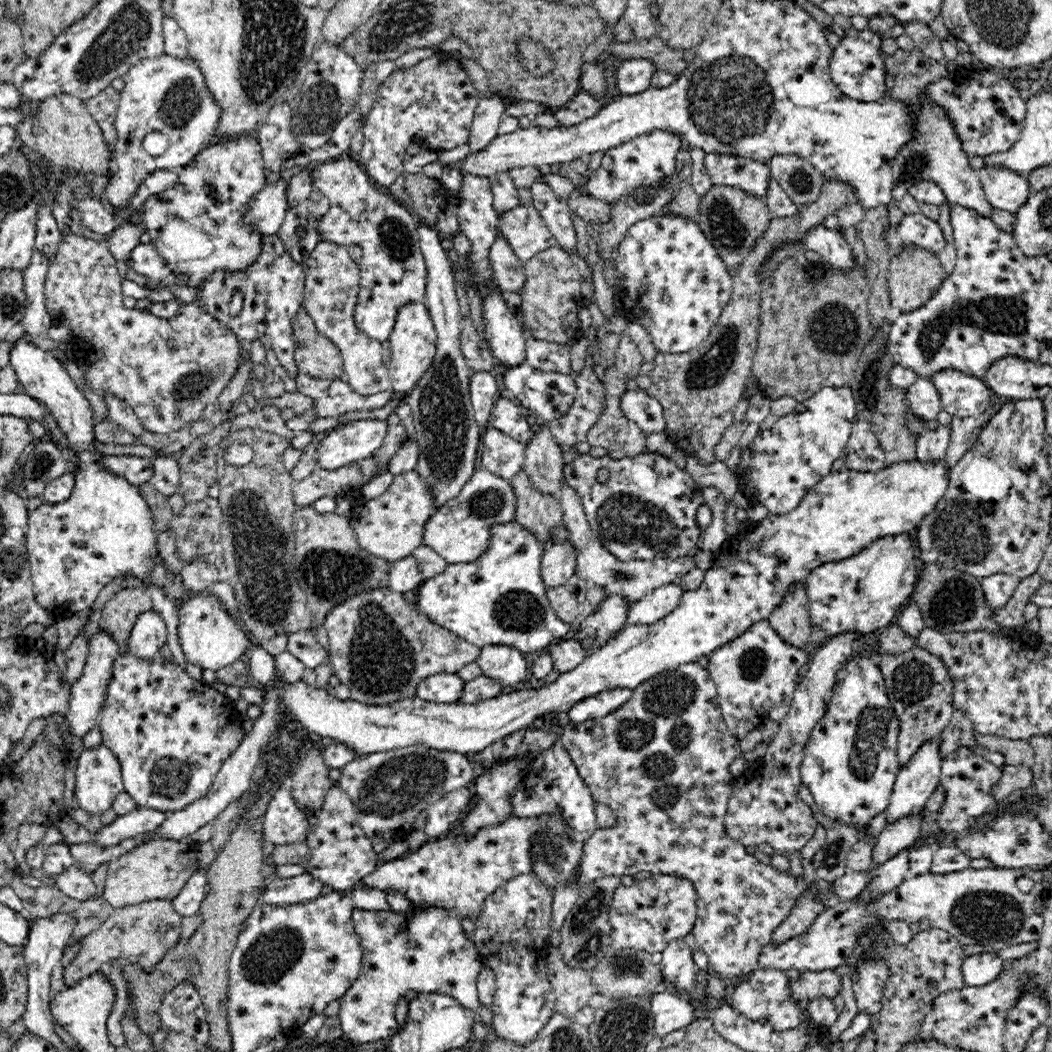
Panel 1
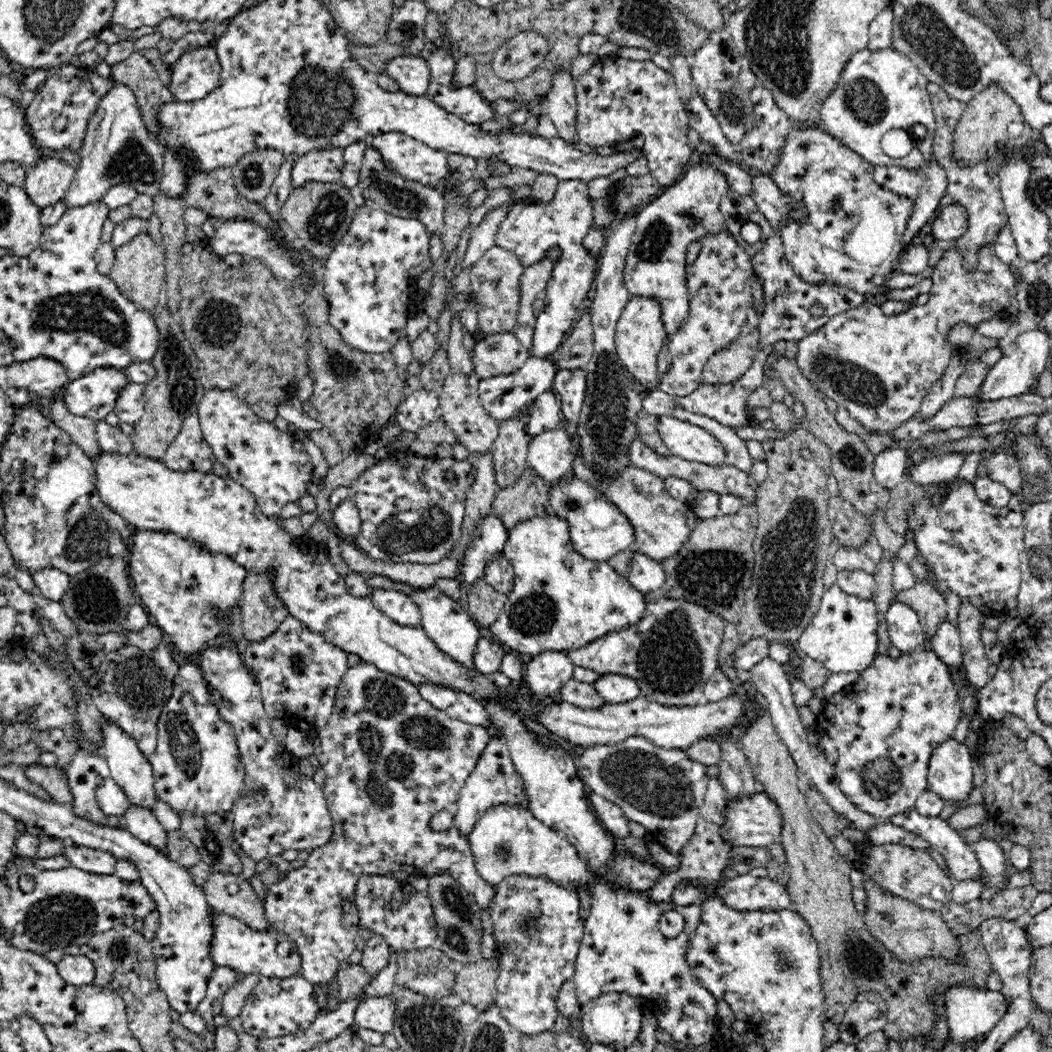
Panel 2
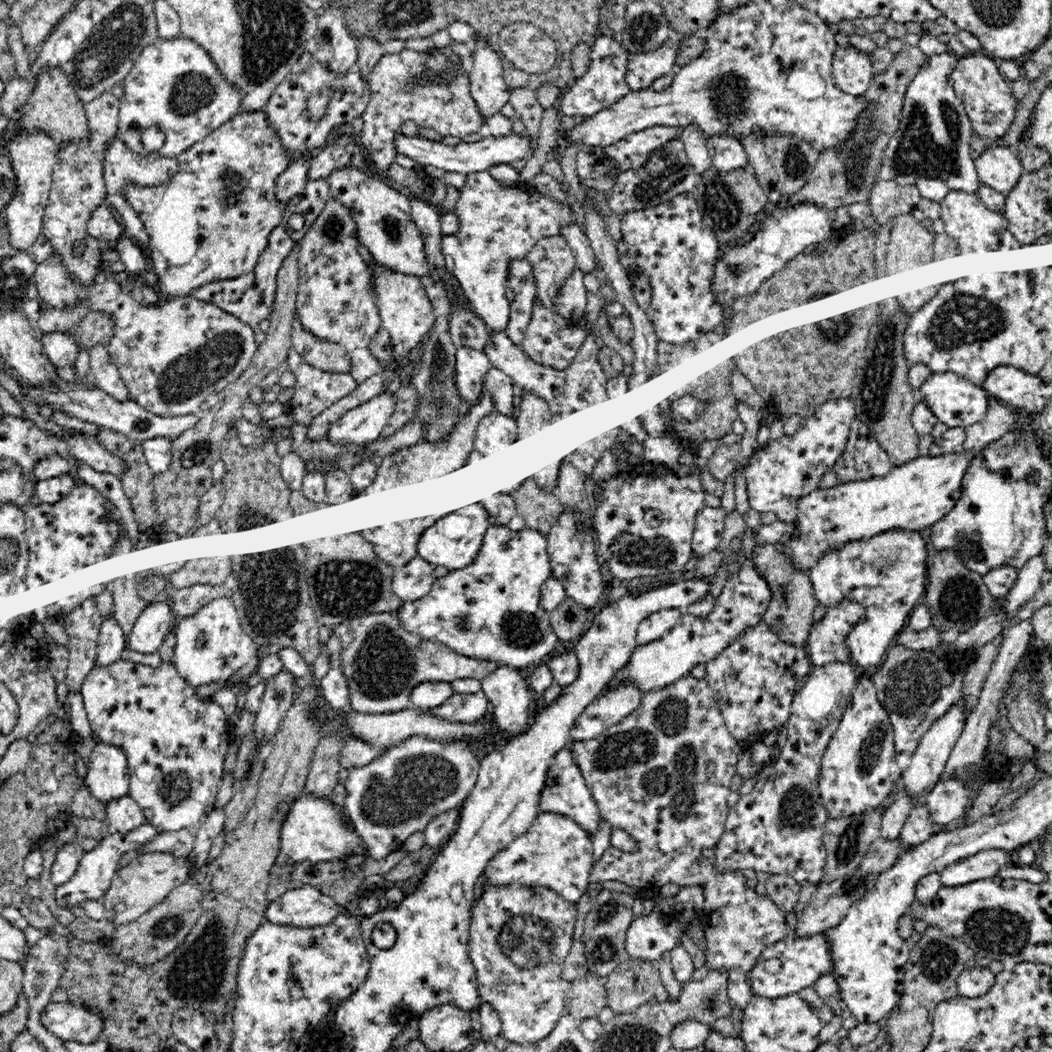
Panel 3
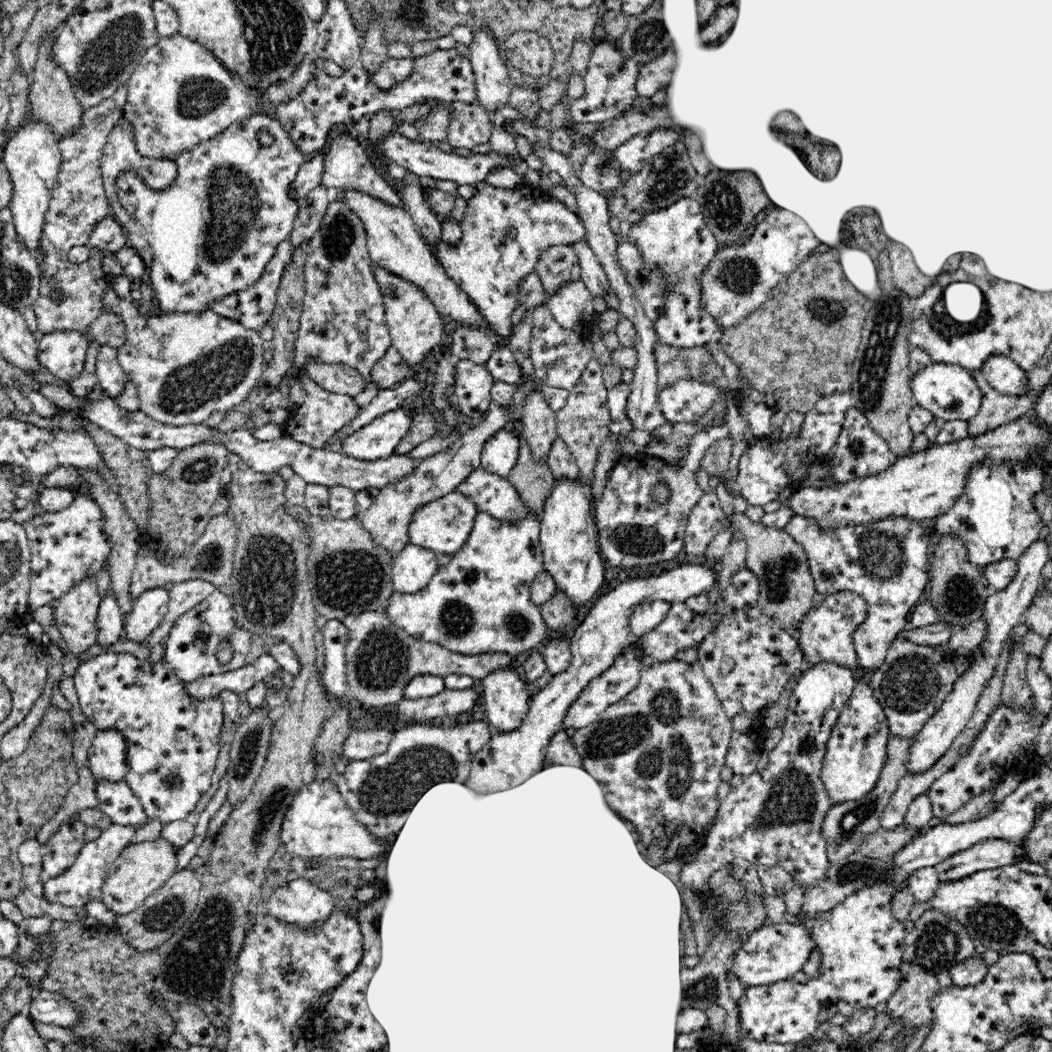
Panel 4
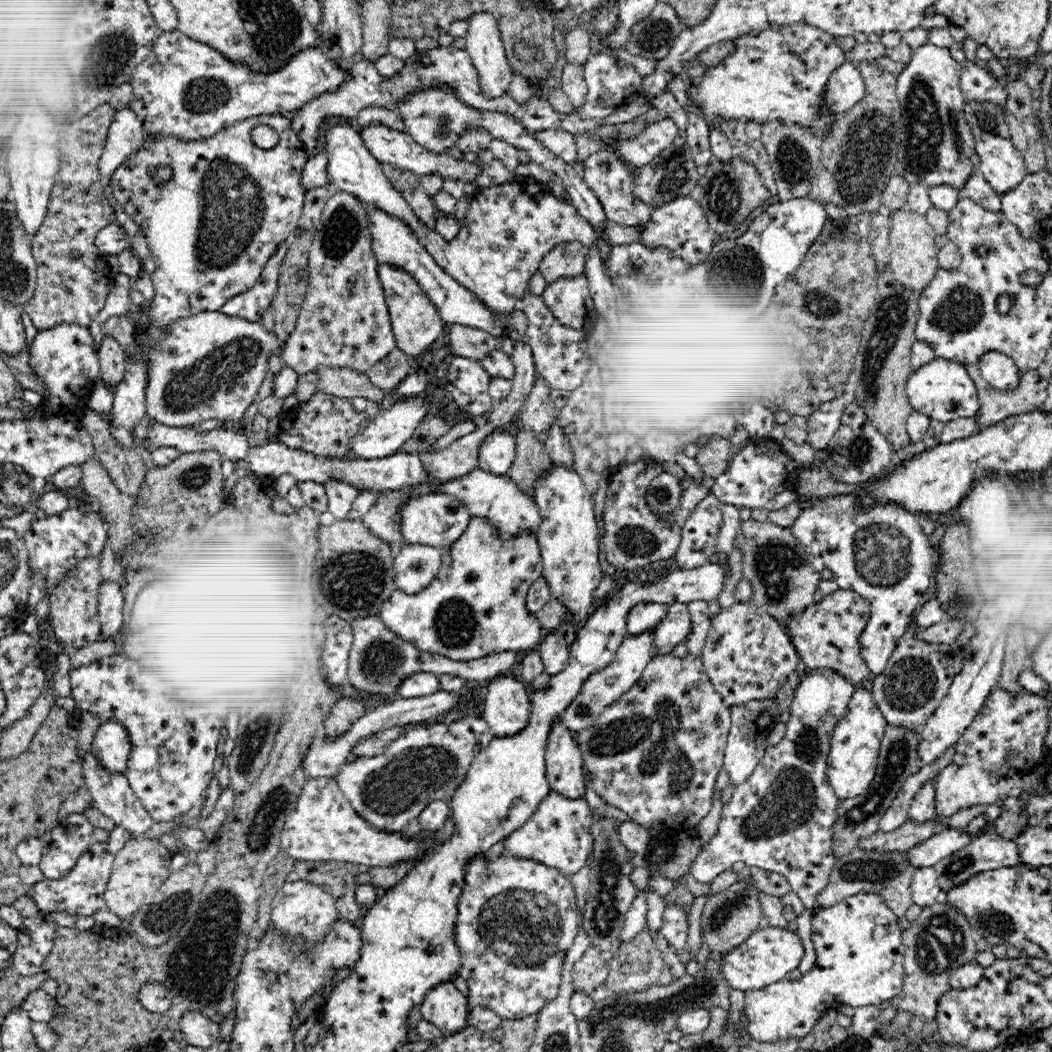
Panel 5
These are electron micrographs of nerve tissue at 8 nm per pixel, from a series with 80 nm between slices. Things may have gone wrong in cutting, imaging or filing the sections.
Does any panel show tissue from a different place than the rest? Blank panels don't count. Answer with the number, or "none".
none

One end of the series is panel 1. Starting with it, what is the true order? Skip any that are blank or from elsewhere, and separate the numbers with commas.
1, 2, 3, 4, 5

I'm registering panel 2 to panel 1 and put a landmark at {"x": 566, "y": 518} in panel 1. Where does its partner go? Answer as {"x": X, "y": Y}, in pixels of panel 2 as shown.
{"x": 485, "y": 518}

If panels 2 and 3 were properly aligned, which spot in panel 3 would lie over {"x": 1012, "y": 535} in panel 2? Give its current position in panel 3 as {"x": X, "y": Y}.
{"x": 36, "y": 527}

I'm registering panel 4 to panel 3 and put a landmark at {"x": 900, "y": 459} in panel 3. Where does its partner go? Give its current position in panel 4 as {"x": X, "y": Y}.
{"x": 897, "y": 452}

